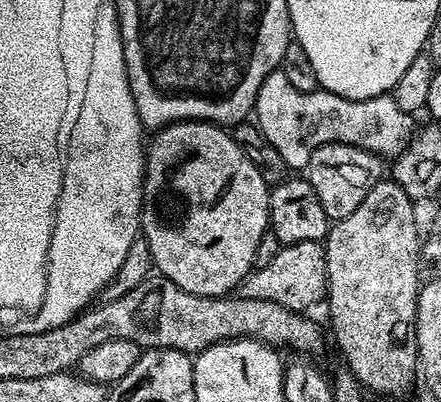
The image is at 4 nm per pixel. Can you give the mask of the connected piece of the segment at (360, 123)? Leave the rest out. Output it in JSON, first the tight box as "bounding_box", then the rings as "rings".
{"bounding_box":[254,70,418,169],"rings":[[[282,70],[271,72],[258,90],[254,123],[260,133],[282,154],[289,169],[307,169],[316,148],[323,144],[353,144],[381,158],[395,158],[418,131],[413,113],[398,110],[398,102],[385,94],[365,100],[348,100],[333,92],[303,92],[290,86]]]}

